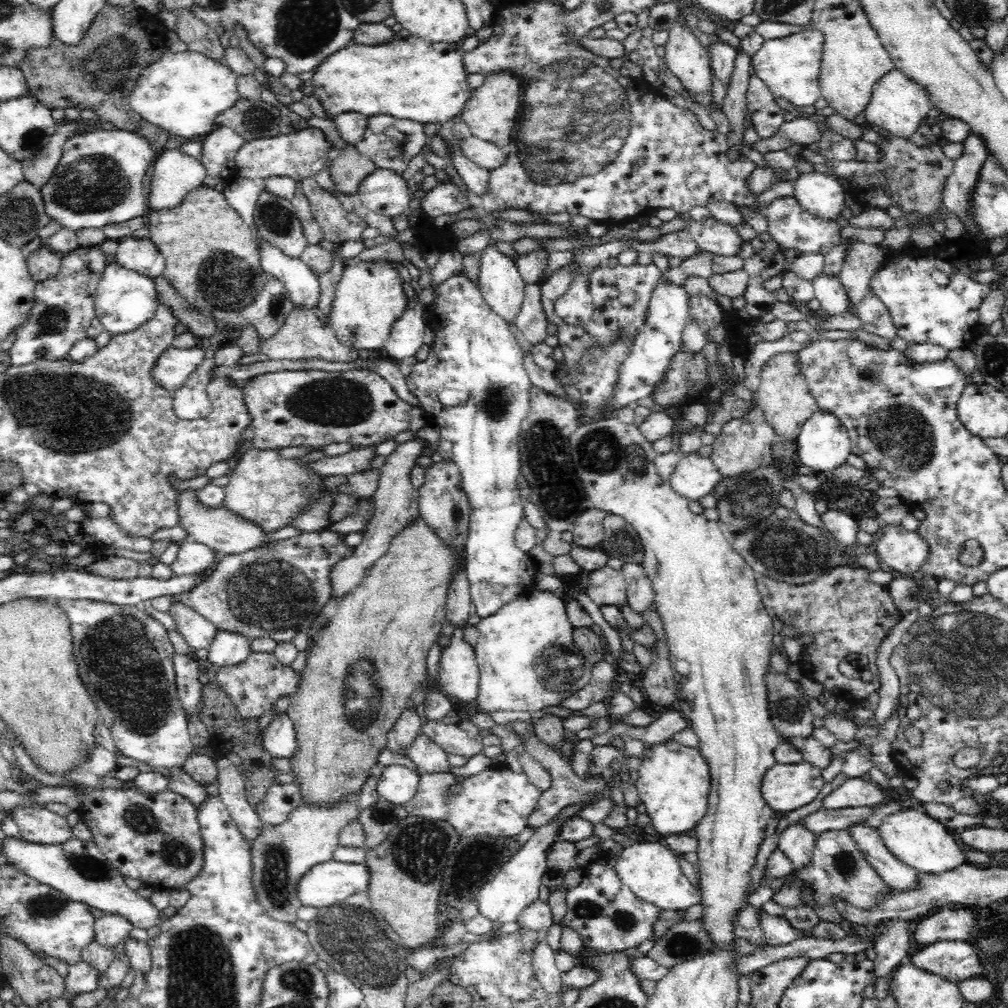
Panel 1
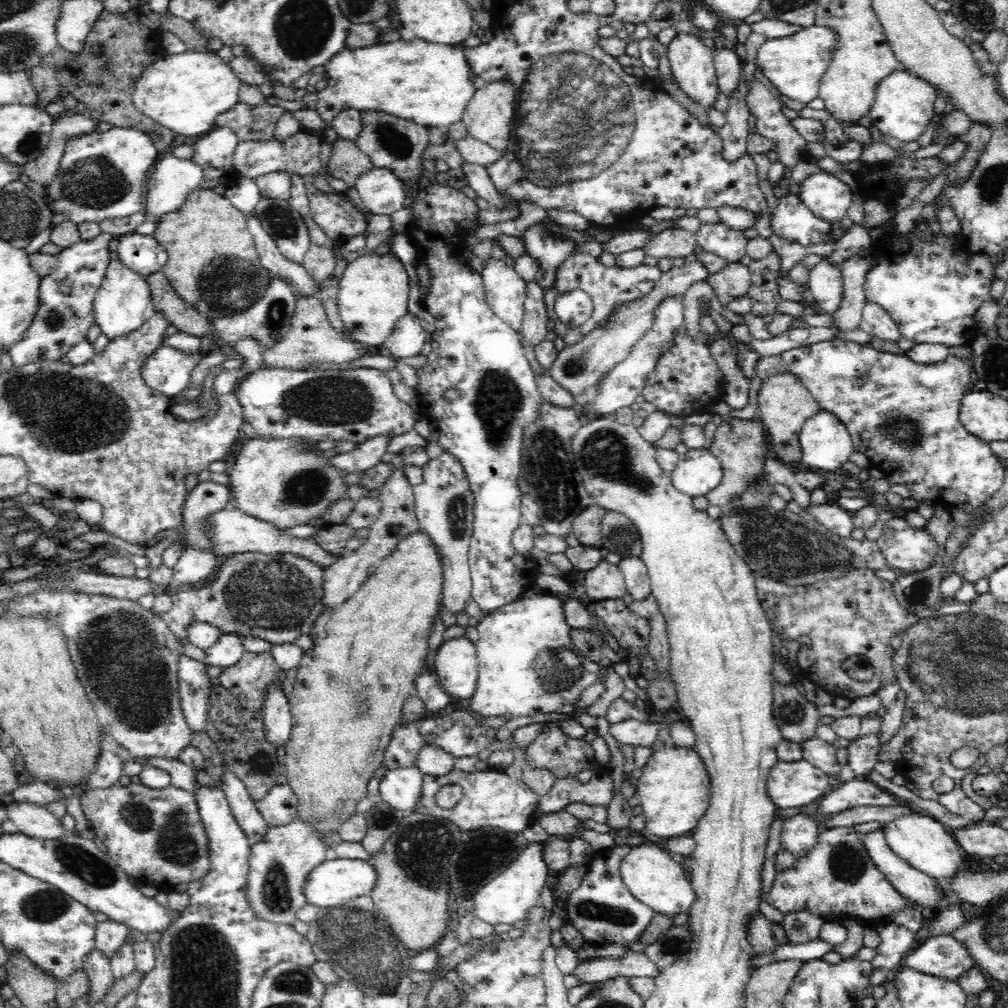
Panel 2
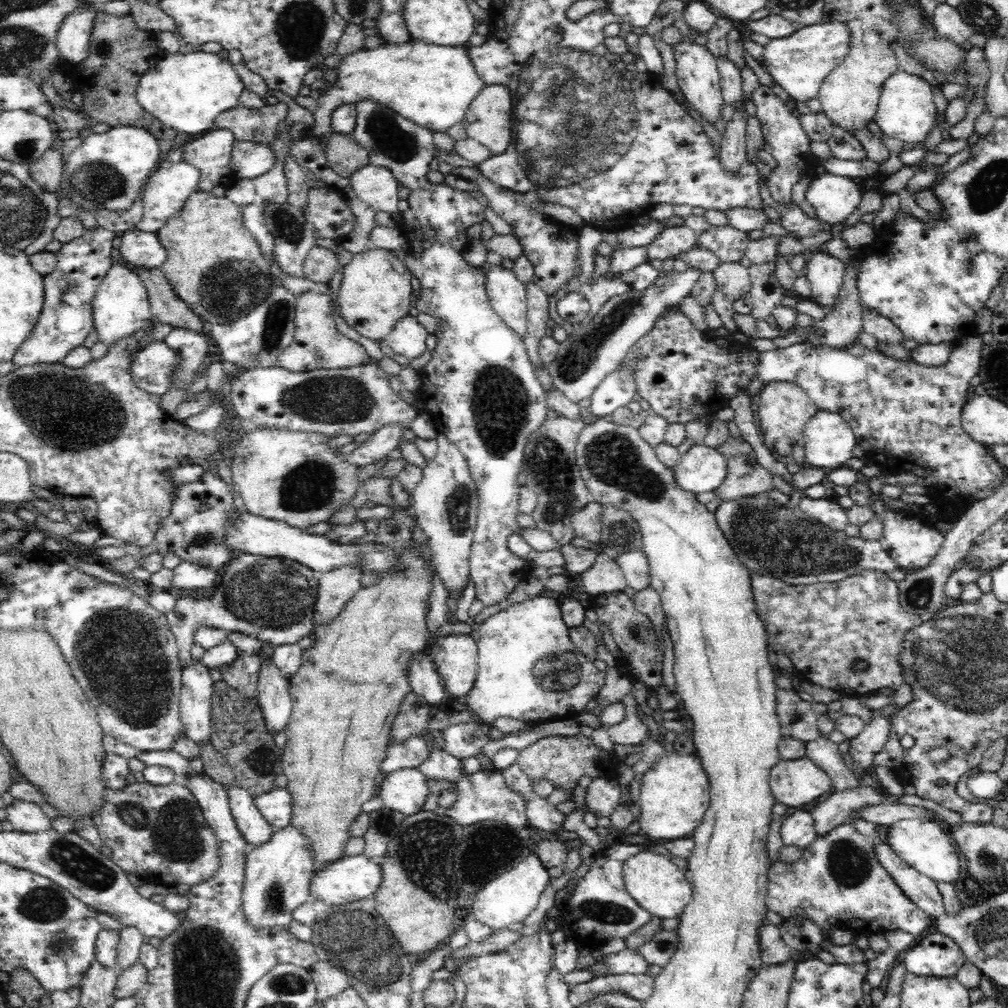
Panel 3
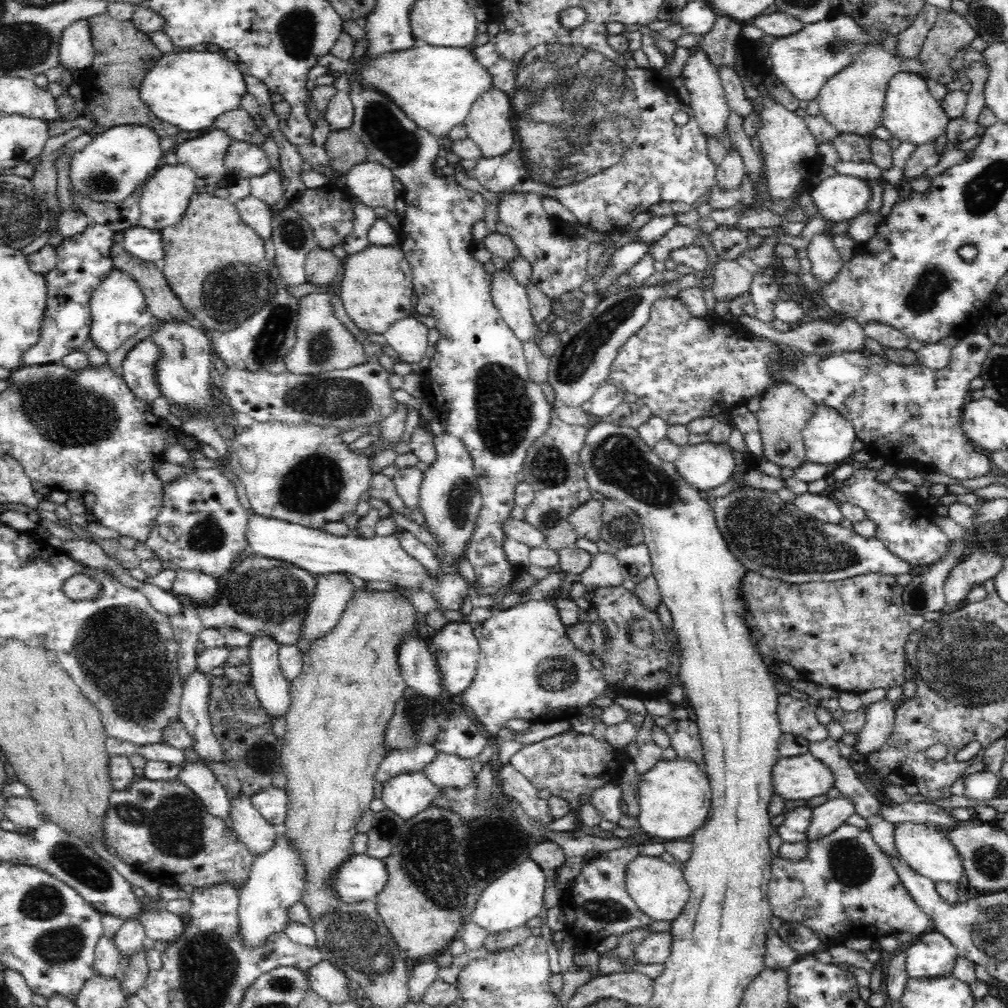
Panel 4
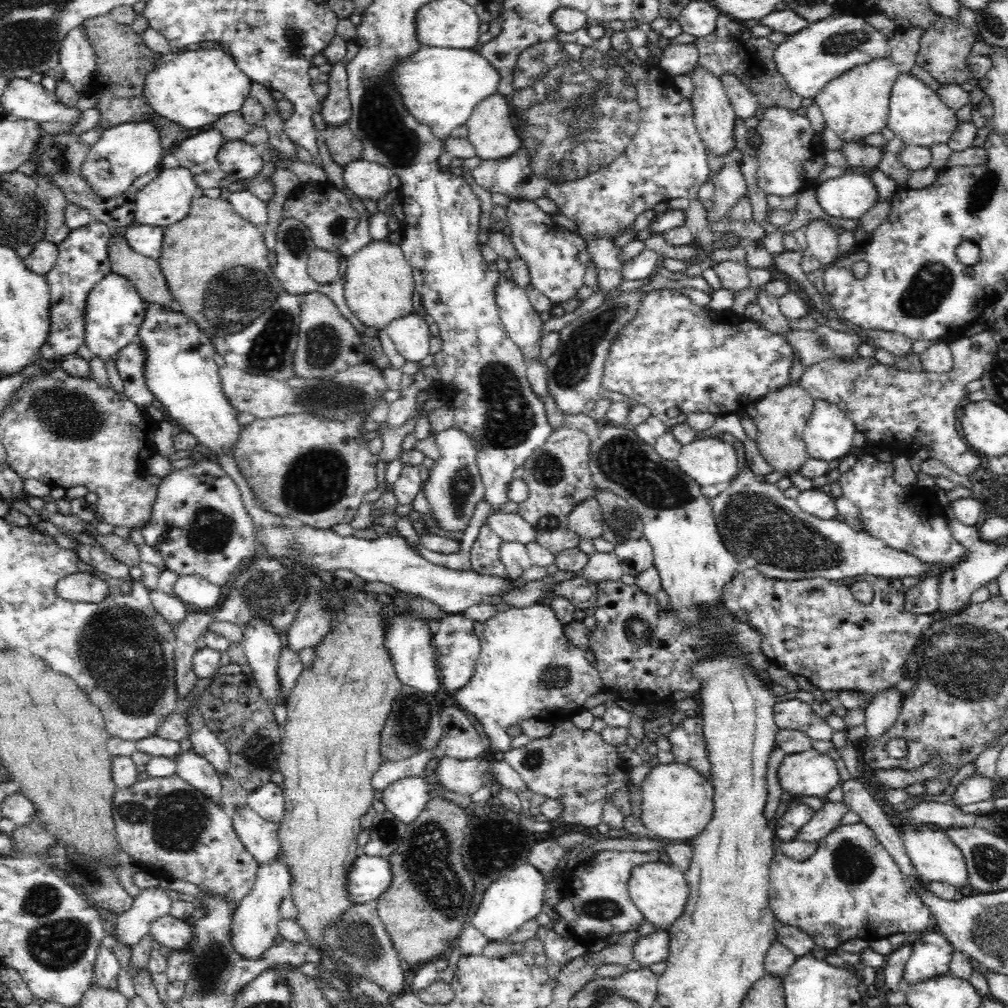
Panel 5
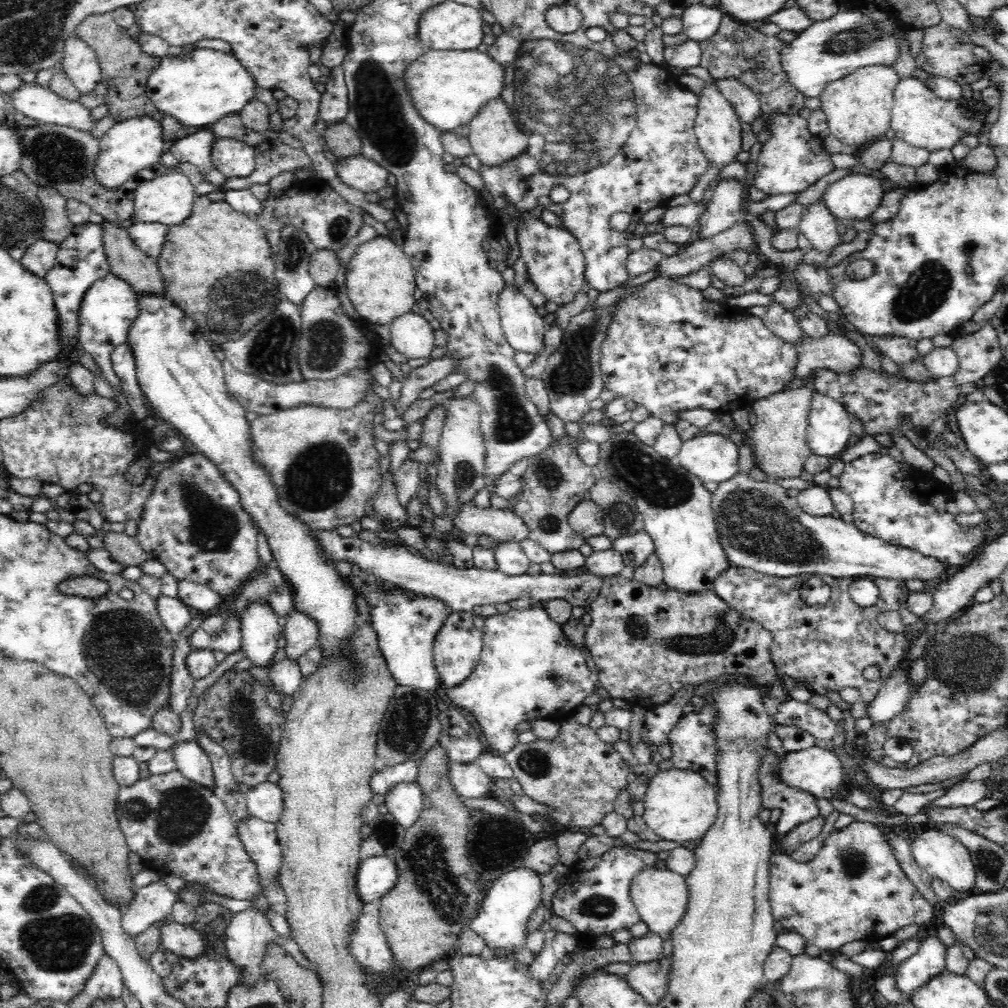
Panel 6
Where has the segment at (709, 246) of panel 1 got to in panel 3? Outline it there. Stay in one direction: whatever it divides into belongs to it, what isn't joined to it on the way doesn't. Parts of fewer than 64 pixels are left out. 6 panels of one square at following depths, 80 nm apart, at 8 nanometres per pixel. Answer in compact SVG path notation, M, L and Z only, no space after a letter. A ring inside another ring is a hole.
M729 224L712 225L698 239L698 246L712 251L722 263L739 262L749 244L748 235Z

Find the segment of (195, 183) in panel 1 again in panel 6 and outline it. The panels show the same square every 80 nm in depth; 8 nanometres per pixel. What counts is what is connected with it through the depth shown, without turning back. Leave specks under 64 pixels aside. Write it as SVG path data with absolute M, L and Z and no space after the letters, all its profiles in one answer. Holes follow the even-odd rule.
M166 172L152 180L141 182L135 190L132 220L146 223L160 223L167 227L182 224L193 211L194 198L197 197L191 180L181 172Z

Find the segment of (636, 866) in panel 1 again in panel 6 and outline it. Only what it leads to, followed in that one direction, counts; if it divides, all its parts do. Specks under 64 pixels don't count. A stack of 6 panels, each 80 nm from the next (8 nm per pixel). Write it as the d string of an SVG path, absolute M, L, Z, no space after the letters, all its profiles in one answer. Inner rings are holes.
M656 866L644 867L634 876L630 888L631 899L641 916L642 922L647 924L649 932L660 936L670 936L674 927L682 920L689 902L688 884L684 877L666 868Z

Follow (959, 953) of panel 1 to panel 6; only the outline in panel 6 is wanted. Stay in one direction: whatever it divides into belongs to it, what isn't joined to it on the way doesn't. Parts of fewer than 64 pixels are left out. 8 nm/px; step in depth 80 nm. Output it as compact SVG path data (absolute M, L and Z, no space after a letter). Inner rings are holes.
M928 936L921 940L921 944L914 955L897 965L894 980L896 988L902 996L910 999L920 986L930 982L932 978L944 972L947 946L944 946L938 936Z

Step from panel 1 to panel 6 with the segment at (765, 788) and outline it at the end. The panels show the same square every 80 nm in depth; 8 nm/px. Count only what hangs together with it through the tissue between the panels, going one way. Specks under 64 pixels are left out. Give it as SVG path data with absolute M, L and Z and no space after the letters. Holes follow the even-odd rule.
M812 745L806 750L787 753L780 764L780 777L790 787L802 789L818 799L823 798L829 801L835 798L845 785L847 778L842 770L840 760L830 751L830 748Z

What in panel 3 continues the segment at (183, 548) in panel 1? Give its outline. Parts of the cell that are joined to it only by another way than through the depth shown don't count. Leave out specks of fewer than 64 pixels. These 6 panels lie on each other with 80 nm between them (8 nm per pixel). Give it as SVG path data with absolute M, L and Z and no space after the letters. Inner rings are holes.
M182 560L173 568L172 591L177 593L209 592L217 584L218 573L209 566L200 566Z

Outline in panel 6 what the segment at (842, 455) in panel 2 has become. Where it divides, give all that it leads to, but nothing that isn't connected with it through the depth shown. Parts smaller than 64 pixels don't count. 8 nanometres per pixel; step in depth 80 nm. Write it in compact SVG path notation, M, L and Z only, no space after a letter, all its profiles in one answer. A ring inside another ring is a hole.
M813 392L806 442L812 454L840 457L853 442L851 416L840 402Z

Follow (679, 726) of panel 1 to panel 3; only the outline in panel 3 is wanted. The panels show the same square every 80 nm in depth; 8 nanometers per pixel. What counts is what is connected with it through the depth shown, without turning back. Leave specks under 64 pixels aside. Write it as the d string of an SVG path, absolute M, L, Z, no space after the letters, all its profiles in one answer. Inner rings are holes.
M632 693L624 696L621 701L625 704L625 719L607 729L609 739L614 744L636 746L641 740L650 737L650 731L642 722L641 713L636 707Z

